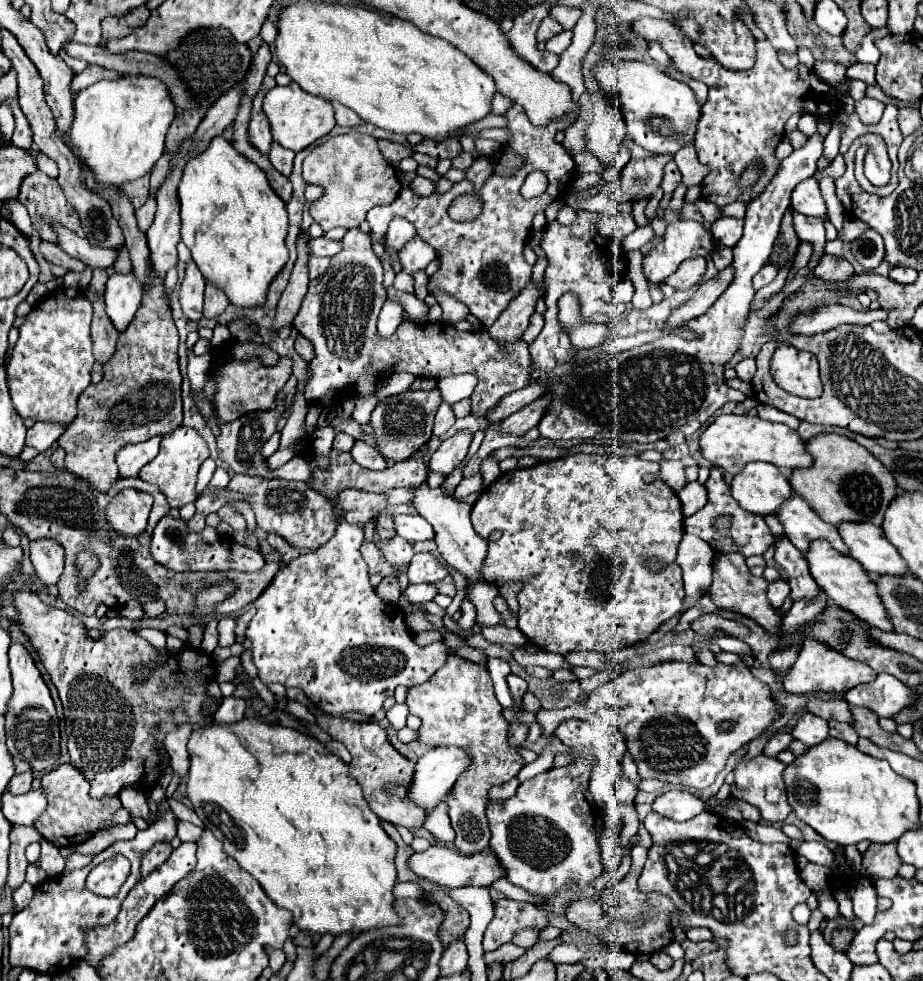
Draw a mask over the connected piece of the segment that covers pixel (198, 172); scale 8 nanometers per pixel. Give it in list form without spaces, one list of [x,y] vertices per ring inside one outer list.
[[[216,136],[208,148],[192,156],[178,184],[182,240],[192,252],[206,282],[226,290],[232,304],[260,306],[268,284],[288,260],[284,238],[288,232],[286,204],[270,188],[266,174],[244,158],[232,142]]]

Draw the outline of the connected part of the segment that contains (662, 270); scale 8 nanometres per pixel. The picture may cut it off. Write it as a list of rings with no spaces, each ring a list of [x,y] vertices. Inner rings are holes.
[[[674,220],[666,226],[662,240],[644,256],[642,272],[648,282],[664,282],[676,272],[684,258],[706,256],[714,248],[714,238],[696,220]]]

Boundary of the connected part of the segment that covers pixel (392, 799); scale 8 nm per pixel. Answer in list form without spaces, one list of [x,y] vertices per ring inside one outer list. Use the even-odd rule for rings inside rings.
[[[326,714],[318,716],[316,722],[324,732],[328,732],[334,740],[342,742],[352,752],[350,774],[356,776],[356,780],[360,782],[366,802],[378,818],[388,820],[396,826],[406,826],[406,828],[422,826],[422,822],[426,820],[426,814],[422,810],[416,810],[416,806],[412,806],[412,802],[408,802],[404,798],[404,794],[408,790],[408,782],[412,780],[414,762],[410,762],[408,758],[404,758],[390,746],[384,728],[380,728],[376,722],[358,722],[356,724],[352,720],[326,716]]]

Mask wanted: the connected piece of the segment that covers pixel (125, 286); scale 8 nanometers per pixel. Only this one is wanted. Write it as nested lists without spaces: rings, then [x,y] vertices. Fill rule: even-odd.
[[[114,272],[106,282],[106,294],[104,294],[106,312],[120,332],[130,324],[136,310],[140,308],[142,300],[140,286],[142,286],[140,280],[132,272],[130,274]]]

